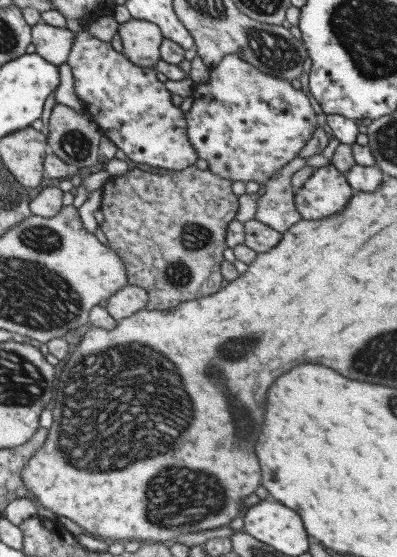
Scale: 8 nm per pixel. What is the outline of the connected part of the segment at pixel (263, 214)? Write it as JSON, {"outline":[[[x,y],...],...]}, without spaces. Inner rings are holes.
{"outline":[[[299,156],[286,162],[265,184],[265,192],[257,199],[253,219],[283,234],[301,216],[295,210],[294,192],[290,187],[291,175],[305,166],[305,158]]]}

